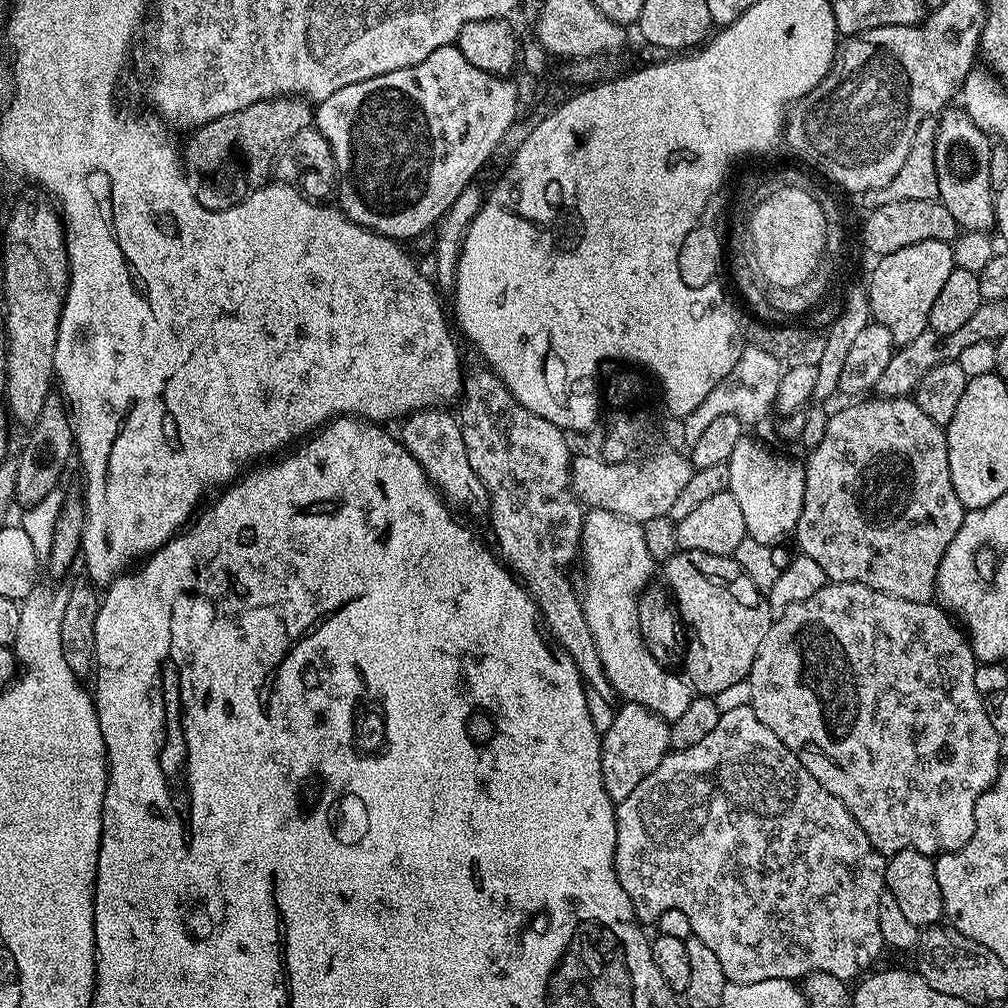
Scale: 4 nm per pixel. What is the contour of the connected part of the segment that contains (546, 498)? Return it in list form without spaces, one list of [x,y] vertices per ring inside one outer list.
[[[480,366],[477,372],[469,371],[465,375],[460,406],[458,419],[462,438],[466,442],[466,454],[478,478],[488,491],[492,530],[496,534],[495,547],[503,563],[528,589],[540,611],[543,627],[550,633],[551,639],[564,649],[565,654],[574,662],[574,666],[578,666],[585,685],[593,693],[596,691],[602,699],[613,699],[614,693],[606,678],[606,670],[602,666],[602,658],[594,642],[594,634],[590,634],[590,626],[586,626],[581,593],[577,585],[576,588],[572,585],[571,564],[575,560],[577,563],[578,560],[586,509],[572,490],[570,469],[574,457],[566,446],[565,429],[554,426],[554,422],[546,422],[538,418],[538,414],[526,410],[526,406],[513,400],[510,390],[504,385],[504,380],[484,366]]]

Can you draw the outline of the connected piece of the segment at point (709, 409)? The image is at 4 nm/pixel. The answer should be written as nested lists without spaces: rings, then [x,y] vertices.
[[[756,344],[750,345],[749,348],[748,345],[741,347],[740,361],[734,366],[734,370],[730,370],[730,374],[726,374],[724,381],[714,386],[714,390],[710,390],[710,394],[690,415],[683,417],[685,445],[690,446],[698,442],[698,438],[718,418],[733,416],[745,426],[766,419],[768,411],[771,413],[776,403],[781,373],[782,365],[776,359],[775,351],[768,349],[767,352]]]

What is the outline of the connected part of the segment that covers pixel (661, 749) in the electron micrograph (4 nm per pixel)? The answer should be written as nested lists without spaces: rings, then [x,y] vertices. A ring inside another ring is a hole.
[[[627,702],[619,706],[621,708],[617,710],[612,725],[603,729],[600,741],[602,782],[606,786],[606,794],[610,794],[613,802],[630,798],[638,782],[645,780],[670,751],[669,721],[654,715],[646,706]]]

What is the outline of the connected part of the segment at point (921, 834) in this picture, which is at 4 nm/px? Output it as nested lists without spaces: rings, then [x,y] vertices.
[[[829,582],[824,585],[822,590],[818,590],[818,594],[814,594],[814,598],[806,598],[806,602],[798,602],[794,606],[790,606],[783,614],[773,619],[770,630],[760,647],[758,658],[754,662],[751,672],[748,673],[746,689],[748,688],[749,694],[752,695],[750,706],[754,710],[754,714],[758,714],[758,722],[762,722],[762,726],[766,726],[766,730],[774,733],[794,753],[798,762],[802,762],[802,766],[806,766],[806,770],[810,770],[810,774],[814,774],[814,778],[818,778],[818,782],[825,790],[834,794],[834,798],[838,798],[838,802],[842,802],[842,806],[846,806],[846,810],[850,810],[854,822],[858,822],[858,826],[862,826],[866,838],[870,838],[870,842],[876,849],[883,852],[885,857],[893,856],[894,853],[902,850],[918,850],[922,854],[935,858],[941,852],[956,852],[962,846],[966,846],[966,842],[970,842],[970,838],[974,834],[974,810],[978,798],[982,798],[982,794],[996,781],[996,775],[1000,773],[1002,767],[1002,761],[1000,761],[1002,738],[994,730],[994,726],[990,726],[990,718],[986,718],[986,710],[982,710],[982,698],[978,698],[978,689],[974,687],[974,674],[977,667],[978,661],[972,652],[971,644],[968,643],[967,635],[958,627],[957,621],[940,607],[939,603],[906,602],[902,598],[882,594],[870,586],[862,586],[854,582],[842,582],[841,584]]]

